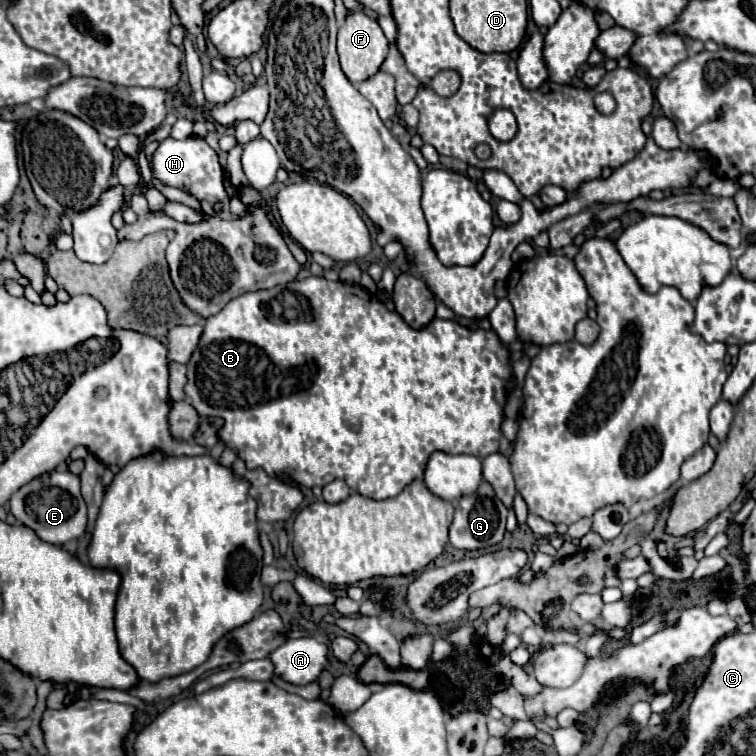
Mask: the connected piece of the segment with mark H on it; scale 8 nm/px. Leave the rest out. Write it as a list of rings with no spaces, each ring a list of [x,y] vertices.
[[[191,135],[183,141],[173,139],[173,137],[163,139],[151,155],[151,173],[163,185],[177,187],[177,189],[185,191],[187,195],[195,197],[197,201],[207,201],[209,205],[227,201],[227,191],[225,191],[223,181],[229,179],[229,171],[225,167],[221,167],[215,149],[209,147],[207,141],[201,137]]]

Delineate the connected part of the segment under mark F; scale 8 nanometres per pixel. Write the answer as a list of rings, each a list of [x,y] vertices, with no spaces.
[[[355,11],[355,13],[347,15],[345,23],[339,27],[337,51],[339,51],[343,73],[349,77],[351,83],[359,83],[359,81],[363,81],[363,79],[367,79],[367,77],[371,77],[379,71],[381,63],[387,57],[389,41],[383,35],[383,29],[379,27],[379,23],[373,17],[369,17],[363,11]]]

